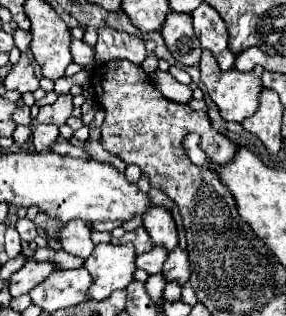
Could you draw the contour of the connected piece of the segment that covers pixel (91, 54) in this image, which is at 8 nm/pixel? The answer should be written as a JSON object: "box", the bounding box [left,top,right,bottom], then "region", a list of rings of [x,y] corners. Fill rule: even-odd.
{"box":[70,39,96,69],"region":[[[72,39],[70,50],[73,57],[73,62],[84,65],[89,69],[96,67],[95,49],[85,44],[82,40]]]}

